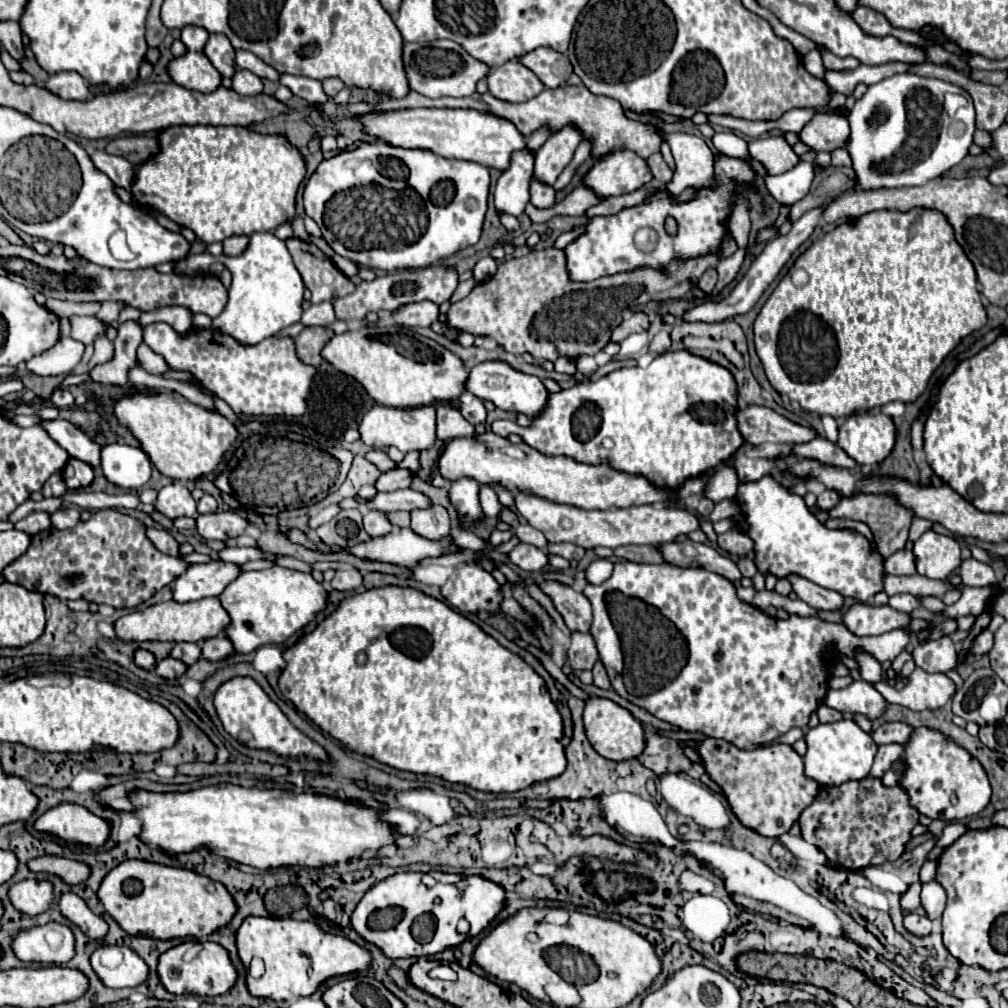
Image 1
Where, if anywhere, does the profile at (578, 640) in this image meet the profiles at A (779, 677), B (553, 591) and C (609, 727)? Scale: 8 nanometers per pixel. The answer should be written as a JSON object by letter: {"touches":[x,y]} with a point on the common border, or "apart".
{"A":{"touches":[595,644]},"B":{"touches":[580,631]},"C":"apart"}

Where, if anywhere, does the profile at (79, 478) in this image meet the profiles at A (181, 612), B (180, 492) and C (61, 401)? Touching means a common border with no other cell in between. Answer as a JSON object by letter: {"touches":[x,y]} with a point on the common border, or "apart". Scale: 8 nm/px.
{"A":"apart","B":"apart","C":"apart"}

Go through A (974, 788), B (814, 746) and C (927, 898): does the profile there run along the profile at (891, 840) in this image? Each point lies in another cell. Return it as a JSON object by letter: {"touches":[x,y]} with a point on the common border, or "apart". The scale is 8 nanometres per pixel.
{"A":{"touches":[908,798]},"B":{"touches":[845,782]},"C":"apart"}

